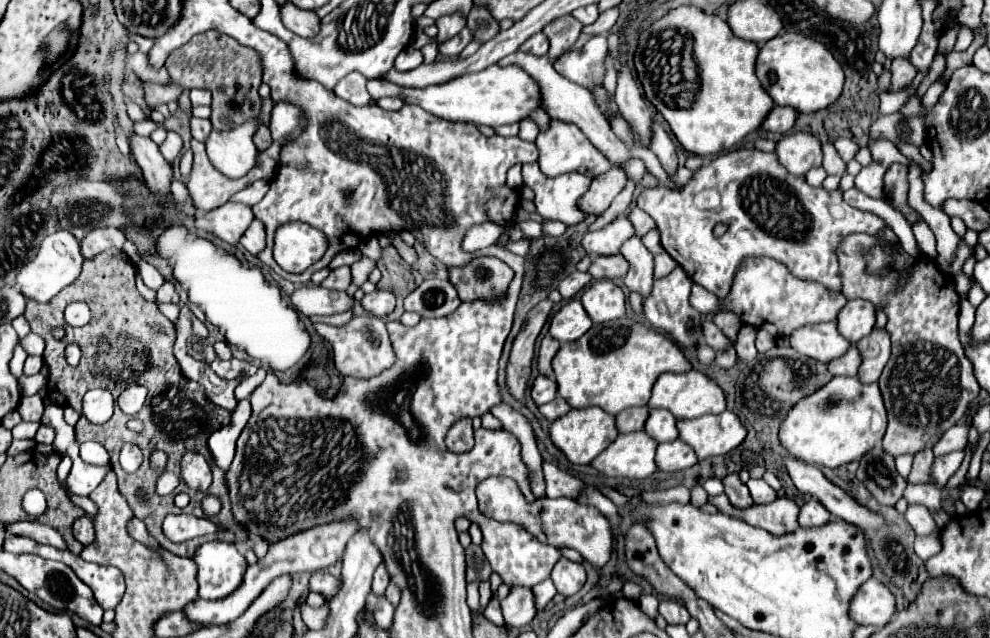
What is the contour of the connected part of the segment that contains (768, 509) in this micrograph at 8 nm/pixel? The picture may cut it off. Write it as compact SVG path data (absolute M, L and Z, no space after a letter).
M726 494L709 496L708 502L722 514L740 518L750 526L760 526L772 534L786 534L798 528L798 504L786 496L776 498L770 504L752 504L748 508L736 508L730 504Z

